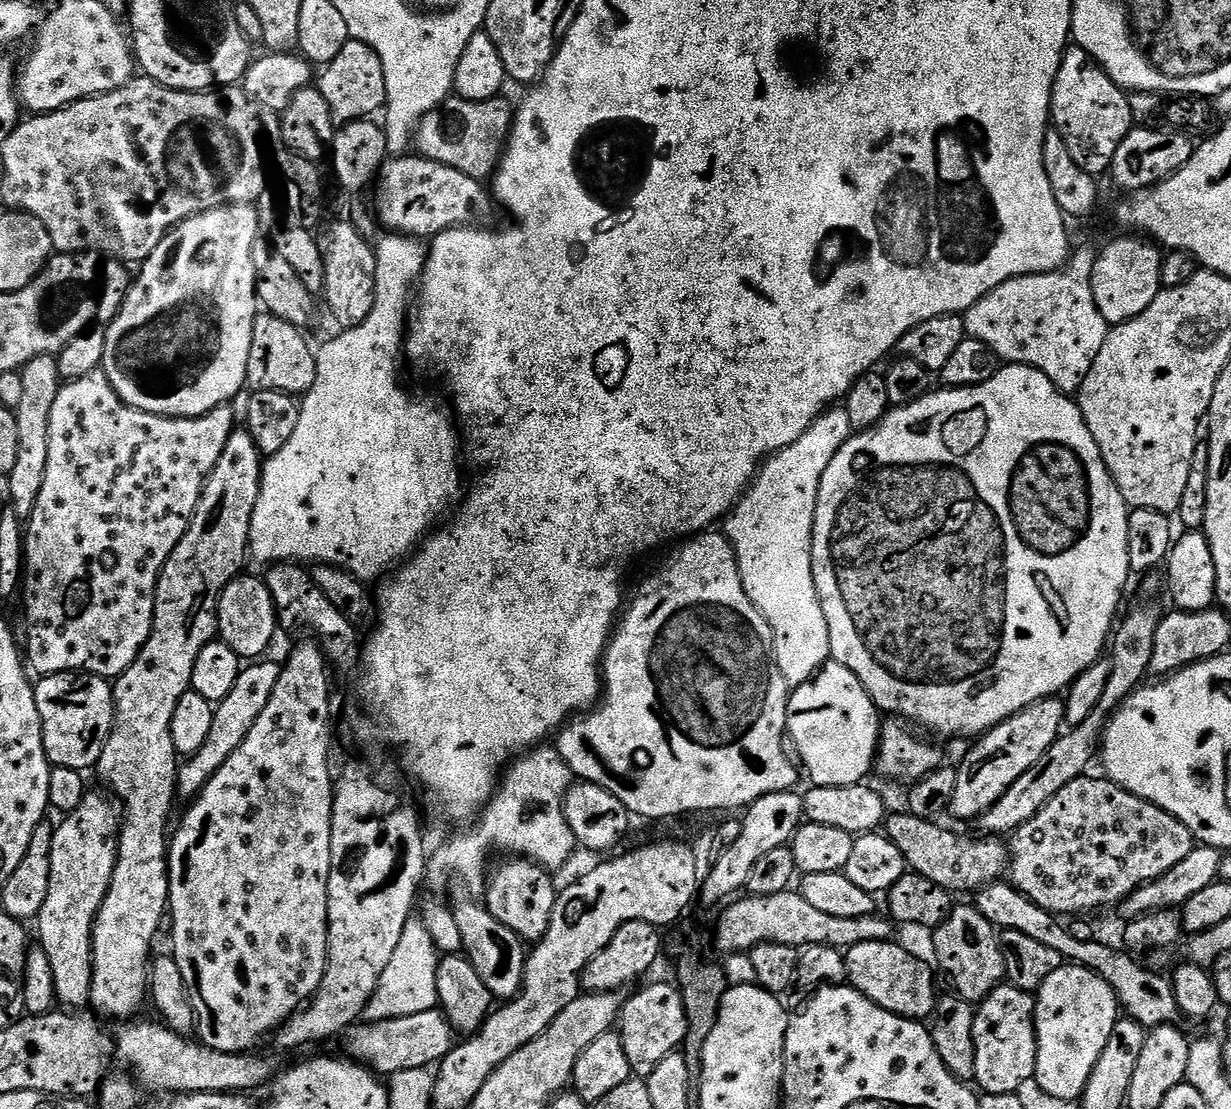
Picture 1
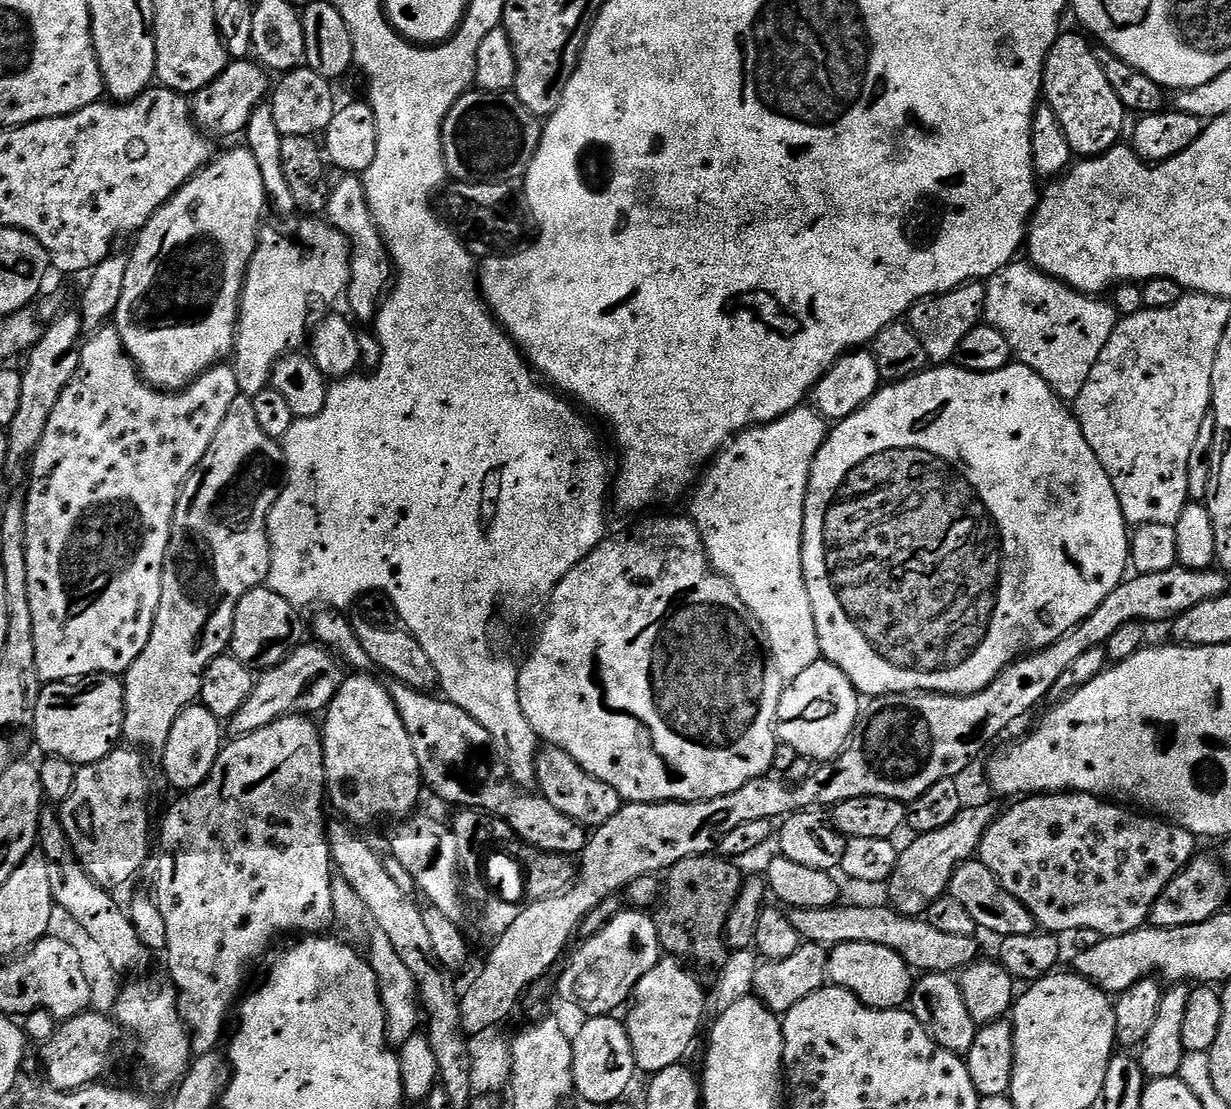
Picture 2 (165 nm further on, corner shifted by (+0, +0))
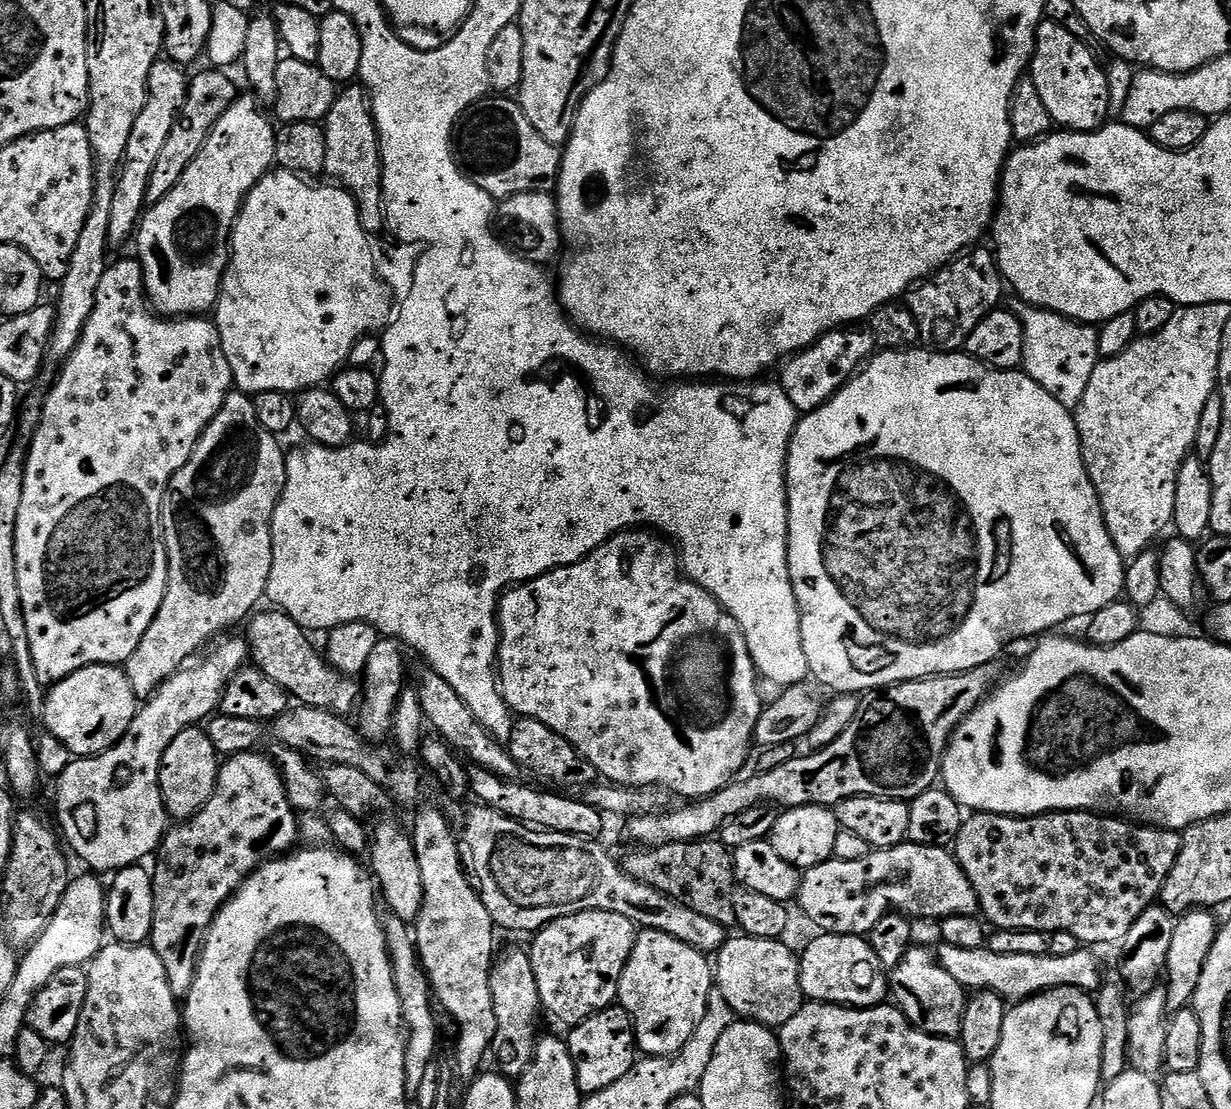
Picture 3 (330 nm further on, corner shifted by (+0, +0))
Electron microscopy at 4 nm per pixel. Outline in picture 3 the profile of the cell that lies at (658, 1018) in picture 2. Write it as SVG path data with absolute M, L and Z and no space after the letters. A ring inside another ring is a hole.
M641 931L636 937L636 945L624 974L620 979L619 1007L627 1010L636 1031L636 1047L645 1057L676 1056L694 1038L694 1030L698 1030L698 1022L706 1014L706 1006L710 994L714 991L714 968L709 957L703 952L686 946L686 942L678 942L665 932Z

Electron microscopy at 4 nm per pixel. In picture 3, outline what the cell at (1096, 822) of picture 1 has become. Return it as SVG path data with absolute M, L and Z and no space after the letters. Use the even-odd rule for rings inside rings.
M1092 810L1045 812L1042 816L976 812L960 827L954 855L966 878L970 878L970 886L974 886L983 919L993 929L1034 930L1045 934L1068 931L1081 945L1097 946L1116 944L1133 935L1145 913L1159 901L1162 886L1178 858L1180 838L1181 833L1170 828L1145 826Z

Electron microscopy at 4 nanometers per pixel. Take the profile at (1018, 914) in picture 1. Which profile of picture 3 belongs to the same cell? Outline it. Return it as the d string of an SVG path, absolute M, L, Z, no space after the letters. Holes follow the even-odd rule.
M911 842L895 844L892 848L870 850L866 858L853 860L833 858L807 869L800 878L799 904L801 910L820 927L821 933L838 936L867 937L874 930L874 926L878 926L881 918L890 912L907 914L912 918L974 916L978 912L974 886L970 886L970 878L966 878L955 855L948 848L931 848Z

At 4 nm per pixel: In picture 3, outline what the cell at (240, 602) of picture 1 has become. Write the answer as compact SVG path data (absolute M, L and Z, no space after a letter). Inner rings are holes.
M279 610L271 611L257 611L247 625L249 628L246 639L251 663L260 668L266 678L274 678L274 682L278 682L278 686L282 686L285 692L295 699L297 696L300 699L297 701L303 707L321 708L337 712L345 718L351 717L351 712L353 715L357 711L362 700L361 681L333 668L323 655L316 656L311 642L308 641L309 633L300 628L294 618Z

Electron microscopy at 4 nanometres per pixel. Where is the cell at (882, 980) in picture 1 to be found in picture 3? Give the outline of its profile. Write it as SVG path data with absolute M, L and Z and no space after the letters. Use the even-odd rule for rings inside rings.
M817 935L817 940L800 956L800 985L805 997L817 1004L843 1004L850 1008L875 1008L885 1003L890 992L890 976L880 955L862 936Z

